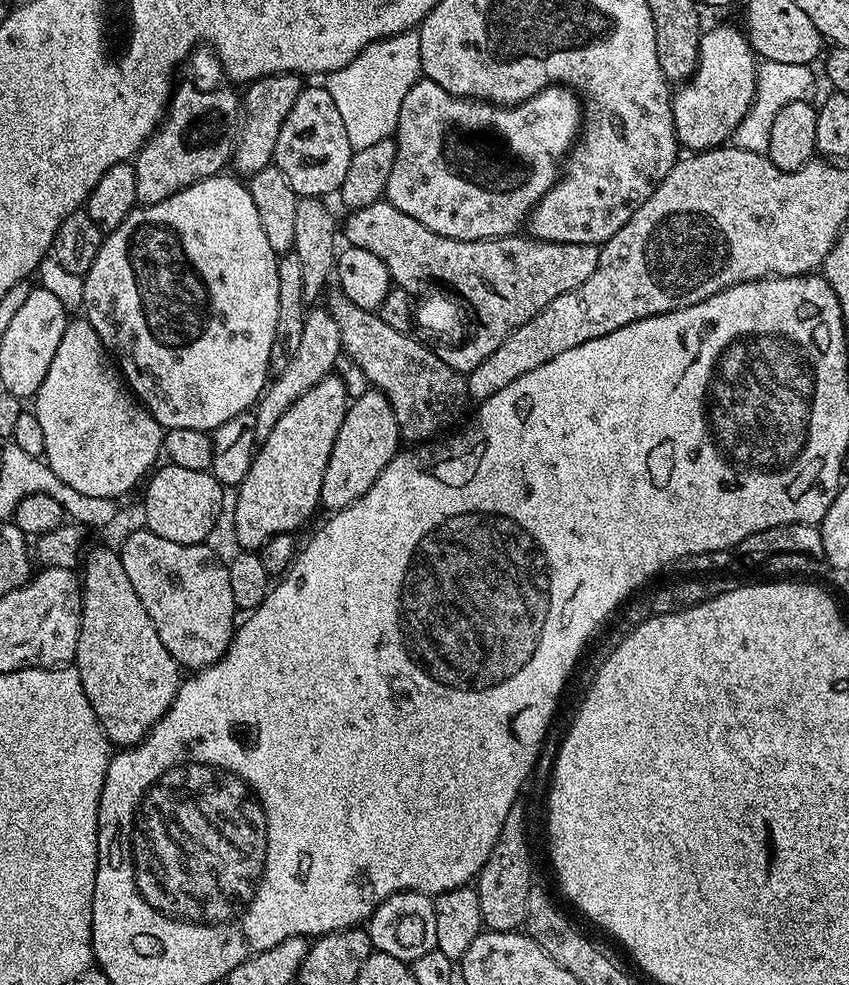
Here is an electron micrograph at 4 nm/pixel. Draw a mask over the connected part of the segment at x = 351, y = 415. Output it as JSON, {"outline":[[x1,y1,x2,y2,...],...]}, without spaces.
{"outline":[[368,387,349,403,342,426,338,426,338,438,334,438,334,450,330,450,330,462,326,462,326,475,322,477,321,505,328,510,350,507,371,490,378,474,386,470,401,448,400,427,386,394]]}

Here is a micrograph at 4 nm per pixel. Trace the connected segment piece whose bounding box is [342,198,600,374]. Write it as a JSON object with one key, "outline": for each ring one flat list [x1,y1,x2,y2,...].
{"outline":[[382,198,370,206,351,209,347,213,348,221,343,221,342,236,349,245,362,250,370,250,370,254,378,254,392,276,392,284,397,288,405,288,410,293,427,294,429,292,456,292,463,300,468,300,468,308,472,308,472,316,476,316,476,344,468,344,464,352,447,352,442,358,446,366,454,371,467,374,478,366,478,362,486,362,498,346,515,328,530,322,558,294,566,294,566,290,574,290,574,286,582,286,590,274,594,274,594,266,598,266,600,249,594,244,559,244,545,240,533,240,524,234,499,236,493,240,455,240,442,234,434,234,434,230,426,230,422,222,414,222,410,214,402,214,398,206,388,203]]}

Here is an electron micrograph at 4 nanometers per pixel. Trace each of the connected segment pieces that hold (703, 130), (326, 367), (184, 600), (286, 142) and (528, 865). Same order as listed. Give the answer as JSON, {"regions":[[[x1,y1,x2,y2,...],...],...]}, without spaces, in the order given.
{"regions":[[[720,24,700,38,698,66,692,79,681,83,672,97,676,142,689,153,719,148,746,118,756,93,758,57,748,44,747,35,732,24]],[[309,307,302,326,302,338,292,349,292,356,286,362,286,370,275,373,274,379,265,387,264,395,254,405,257,441,263,442,268,437,270,430,274,430,278,418,282,418,282,414,286,414,286,410,290,406,294,406,294,402,298,402,298,398,302,398,302,394,306,394,306,390,318,386,318,382,322,382,322,378,333,375,341,356,338,322,334,322,327,307]],[[141,530,130,534,119,550,122,570,130,577,134,586,134,594,142,598,142,606,146,606,146,614,150,614,150,622,154,622,154,630,158,630,158,638,162,638,162,646,170,650,176,663,184,670,199,670,217,664,228,653,232,637,238,627,238,609,234,602,234,593,230,591,230,574,227,563,211,548,211,543,183,544,170,542,170,538,162,538,158,534]],[[301,87,298,98,294,98,294,106,290,106,290,114,286,114,286,122,282,122,282,130,278,130,274,157,275,167,286,174,286,182,290,182,297,197,328,198,331,192,332,195,339,193,346,170,350,170,353,151,350,138,346,138,346,125,327,87]],[[517,806,506,814,502,834,498,834,498,842,494,842,494,850,490,850,490,858,486,858,474,884,484,919,483,927,493,932,515,932,528,919,526,902,530,898,534,880,532,852,528,849,528,824,524,821,522,808]]]}

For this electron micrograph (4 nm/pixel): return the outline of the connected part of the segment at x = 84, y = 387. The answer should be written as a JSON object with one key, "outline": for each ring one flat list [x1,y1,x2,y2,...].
{"outline":[[86,318,69,319,62,342,58,342,58,354,54,354,50,370,46,370,46,378,36,391,34,403,42,435,46,437,43,459,50,470,54,470,66,486,74,486,78,494,94,494,94,498,121,498,140,479,141,483,161,459,165,429,130,391,102,338,98,338,98,330,94,330]]}

